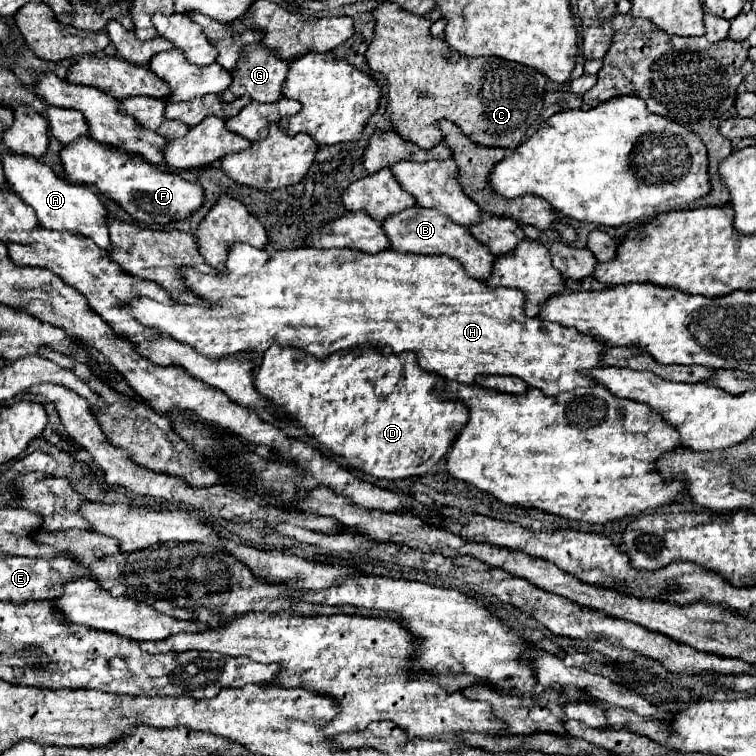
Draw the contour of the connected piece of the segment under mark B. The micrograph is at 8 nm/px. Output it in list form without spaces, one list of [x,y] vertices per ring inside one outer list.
[[[407,208],[401,214],[395,214],[383,222],[383,228],[391,240],[391,248],[397,252],[413,252],[413,254],[445,254],[463,264],[463,268],[477,280],[487,280],[493,262],[497,256],[491,254],[487,246],[483,246],[473,234],[465,228],[449,220],[445,214],[439,214],[437,210],[427,210],[427,208]]]

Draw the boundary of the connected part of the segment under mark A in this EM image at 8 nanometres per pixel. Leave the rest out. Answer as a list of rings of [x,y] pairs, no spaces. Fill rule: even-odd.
[[[5,152],[1,162],[5,168],[7,182],[21,196],[21,200],[37,212],[43,228],[69,230],[69,232],[83,234],[83,236],[91,238],[103,250],[111,252],[111,240],[109,240],[109,228],[107,228],[109,210],[105,208],[105,204],[99,200],[99,196],[89,186],[73,184],[73,182],[67,182],[67,180],[55,176],[49,166],[45,166],[43,162],[39,162],[31,156]]]

